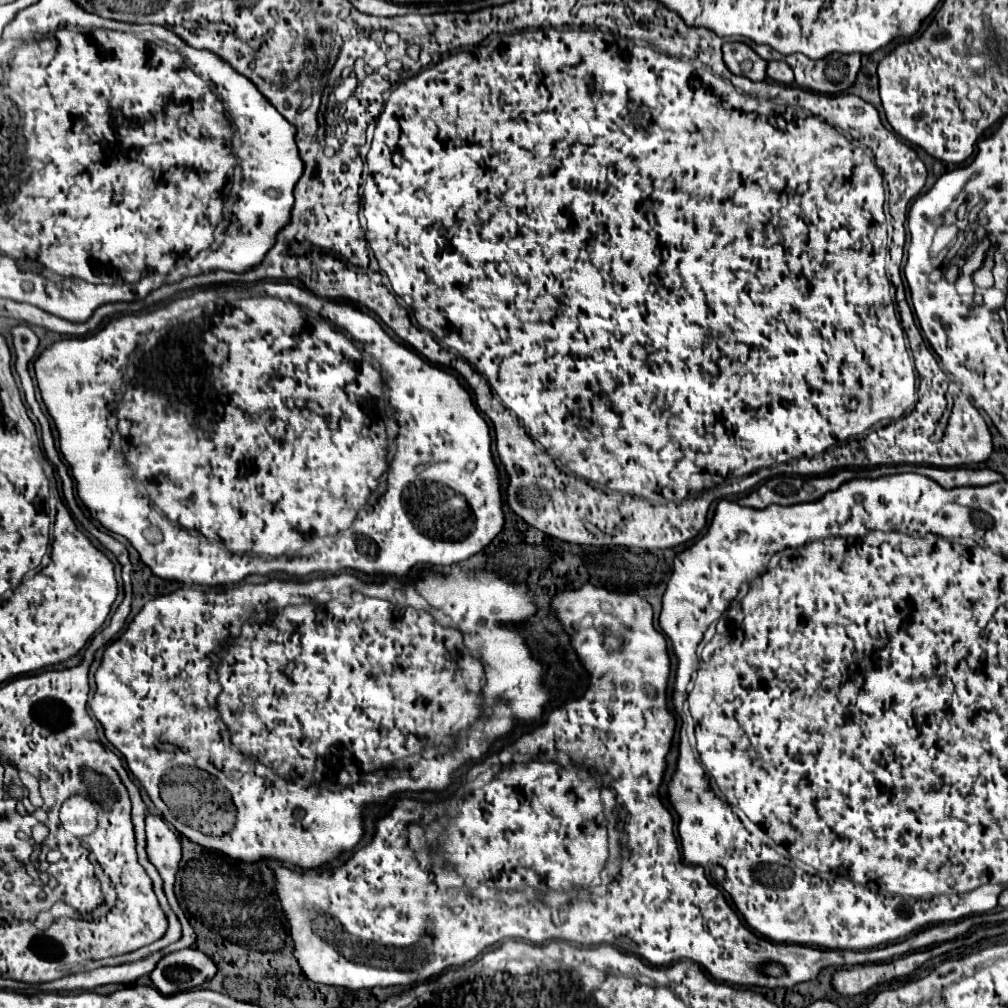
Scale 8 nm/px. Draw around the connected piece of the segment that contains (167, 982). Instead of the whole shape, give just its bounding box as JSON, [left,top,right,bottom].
[148,948,216,994]

